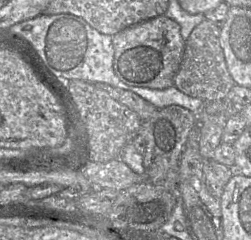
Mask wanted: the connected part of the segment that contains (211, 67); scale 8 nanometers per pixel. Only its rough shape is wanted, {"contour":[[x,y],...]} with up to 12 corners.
{"contour":[[205,19],[185,41],[174,86],[224,100],[235,84],[220,28]]}

